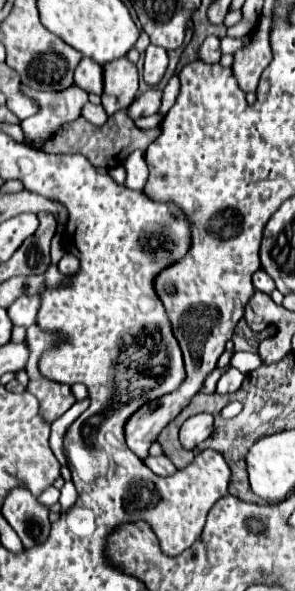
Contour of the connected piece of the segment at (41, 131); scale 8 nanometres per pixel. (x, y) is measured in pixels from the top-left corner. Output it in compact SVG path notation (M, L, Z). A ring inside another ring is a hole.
M22 85L22 91L28 97L34 97L40 105L38 115L28 117L20 123L26 133L26 143L36 149L40 149L38 143L46 137L46 133L54 135L56 127L80 117L82 107L88 103L88 93L76 85L58 93L42 93L42 91L28 89L24 85Z

